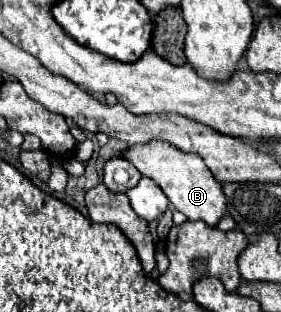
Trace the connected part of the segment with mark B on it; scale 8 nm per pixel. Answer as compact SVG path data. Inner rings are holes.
M153 141L153 143L129 145L127 149L121 151L121 157L129 159L141 171L143 177L149 177L155 183L159 183L159 187L163 189L163 193L167 195L171 205L177 211L181 211L189 221L199 221L201 219L207 225L215 227L219 223L219 219L227 213L221 183L215 181L215 177L205 167L205 163L199 155L177 151L175 147L169 147L169 143Z

